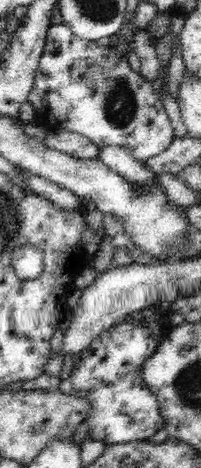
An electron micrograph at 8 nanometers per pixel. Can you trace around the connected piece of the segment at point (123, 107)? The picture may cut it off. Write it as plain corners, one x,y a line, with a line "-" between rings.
52,24
47,35
47,41
45,46
45,52
43,53
39,66
36,71
36,75
33,81
32,91
30,91
26,101
30,102
30,105
34,106
34,113
36,119
42,119
46,124
46,128
50,130
65,129
76,134
83,135
97,144
98,147
104,146
118,146
124,148
134,159
141,162
148,158
153,158
155,155
161,154
168,149
168,146
174,141
175,131
172,127
170,118
167,111
164,111
164,104
162,100
159,100
157,95
154,94
152,89
152,81
145,81
140,73
132,70
132,67
128,63
128,59
124,56
120,56
116,49
109,46
100,46
96,42
80,39
74,35
74,32
64,24

